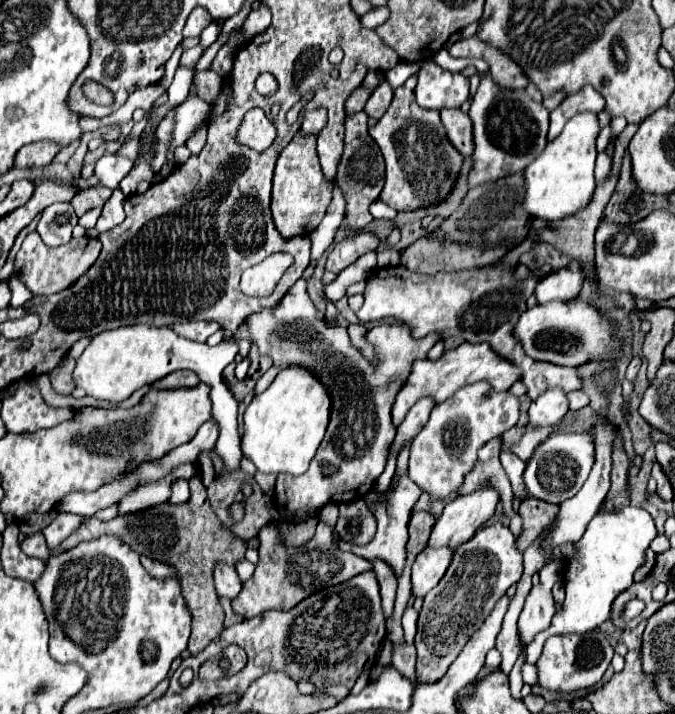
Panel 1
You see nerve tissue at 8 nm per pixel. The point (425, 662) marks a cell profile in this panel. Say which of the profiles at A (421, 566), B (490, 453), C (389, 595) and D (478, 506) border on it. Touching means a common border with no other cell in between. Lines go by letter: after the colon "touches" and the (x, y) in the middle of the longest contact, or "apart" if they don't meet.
A: touches (441, 576)
B: touches (511, 530)
C: apart
D: touches (467, 540)

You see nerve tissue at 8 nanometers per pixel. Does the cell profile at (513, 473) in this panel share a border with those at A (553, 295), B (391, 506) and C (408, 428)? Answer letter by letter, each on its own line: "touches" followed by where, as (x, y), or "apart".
A: apart
B: apart
C: apart

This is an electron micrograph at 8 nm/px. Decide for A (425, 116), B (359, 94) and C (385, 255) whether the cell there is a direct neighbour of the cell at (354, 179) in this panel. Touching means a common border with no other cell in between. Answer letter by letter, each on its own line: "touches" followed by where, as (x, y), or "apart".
A: touches (382, 156)
B: touches (354, 113)
C: apart

